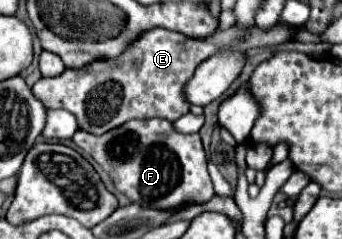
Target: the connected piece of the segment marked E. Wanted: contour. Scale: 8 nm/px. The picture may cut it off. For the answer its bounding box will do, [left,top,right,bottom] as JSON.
[32,21,292,135]

